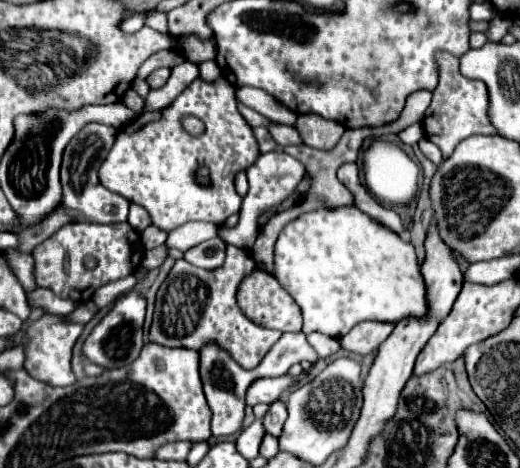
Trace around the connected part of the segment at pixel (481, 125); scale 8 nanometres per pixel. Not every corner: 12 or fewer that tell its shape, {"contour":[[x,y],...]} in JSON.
{"contour":[[438,53],[440,83],[422,125],[446,159],[492,135],[486,85]]}

